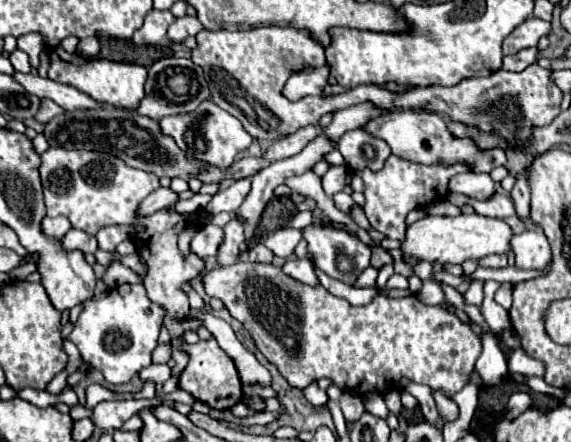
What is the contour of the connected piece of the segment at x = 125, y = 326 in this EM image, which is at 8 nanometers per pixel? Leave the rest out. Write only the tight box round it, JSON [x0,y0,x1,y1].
[69,285,163,383]

